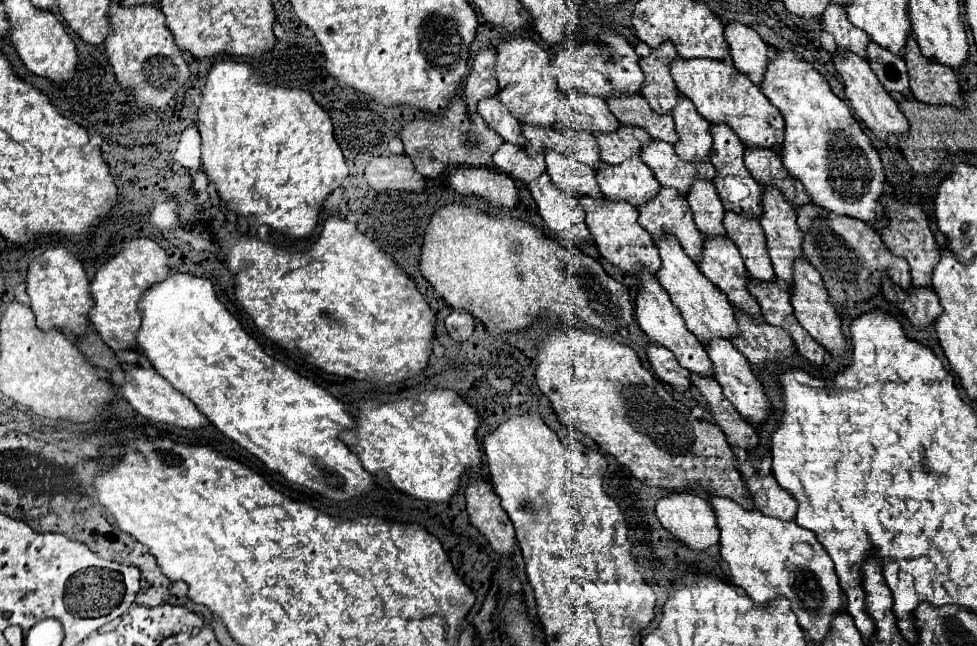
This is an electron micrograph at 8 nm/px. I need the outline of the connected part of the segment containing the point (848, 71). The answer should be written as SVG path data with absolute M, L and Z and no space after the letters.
M835 53L833 55L833 63L837 67L837 71L841 73L843 77L843 85L845 85L845 95L855 111L855 115L867 125L867 129L871 129L883 143L889 143L889 135L893 137L901 137L907 133L909 129L909 123L905 119L905 115L901 113L899 105L895 103L893 97L889 97L889 93L881 87L877 75L873 73L873 69L869 67L867 61L863 61L859 55L853 55L853 53Z

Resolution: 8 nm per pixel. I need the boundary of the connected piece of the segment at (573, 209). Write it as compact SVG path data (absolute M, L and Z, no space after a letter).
M547 173L533 181L529 185L529 191L537 203L537 211L547 229L571 243L591 241L591 233L585 225L583 207L575 197L557 189Z

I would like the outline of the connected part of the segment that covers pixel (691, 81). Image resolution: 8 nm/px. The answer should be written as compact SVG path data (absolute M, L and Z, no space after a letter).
M675 59L671 65L671 75L677 83L677 89L681 95L693 101L697 113L709 121L711 125L715 123L725 123L729 125L735 135L745 143L745 147L751 149L773 149L779 151L783 145L783 117L767 101L767 97L761 93L757 85L753 85L743 73L739 73L733 63L727 61L713 61L713 59Z

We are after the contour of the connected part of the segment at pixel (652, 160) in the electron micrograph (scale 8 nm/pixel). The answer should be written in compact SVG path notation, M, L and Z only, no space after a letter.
M657 139L643 147L641 159L643 163L647 163L647 167L651 167L659 185L677 189L679 195L687 195L695 179L715 179L715 167L709 161L697 165L687 163L677 157L673 145Z

